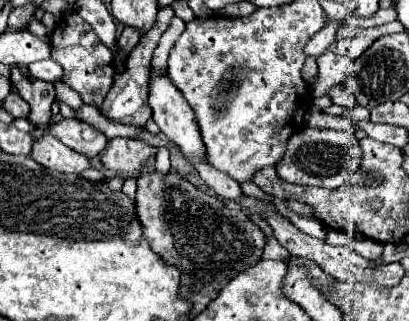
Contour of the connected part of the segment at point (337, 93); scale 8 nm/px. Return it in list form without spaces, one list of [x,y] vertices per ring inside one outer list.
[[[337,84],[337,86],[333,86],[328,95],[333,104],[345,106],[345,108],[349,108],[349,110],[351,110],[351,108],[355,108],[355,98],[353,98],[353,94],[345,92],[343,84]]]

